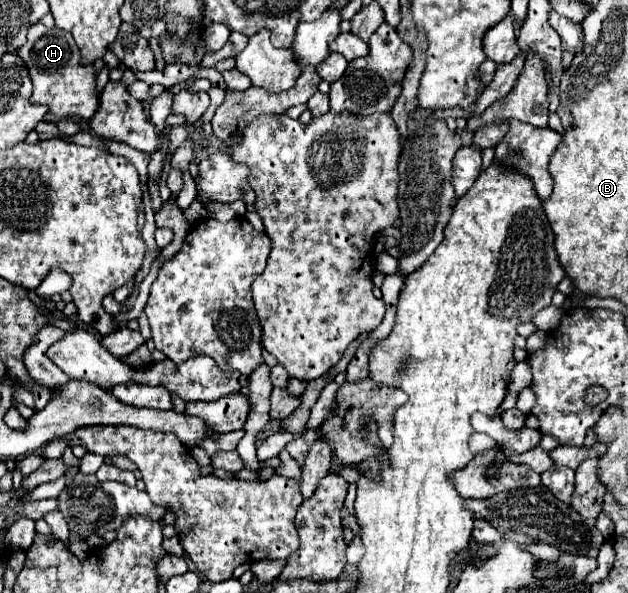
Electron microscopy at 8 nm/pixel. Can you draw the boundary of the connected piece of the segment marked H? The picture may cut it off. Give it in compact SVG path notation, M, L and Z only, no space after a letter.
M35 23L29 27L27 43L17 49L17 55L23 59L25 67L29 69L33 81L33 95L31 103L47 105L49 113L57 115L59 119L65 117L81 117L91 119L99 107L95 95L95 69L93 65L81 65L81 53L73 41L73 37L63 29L49 29L43 23Z

